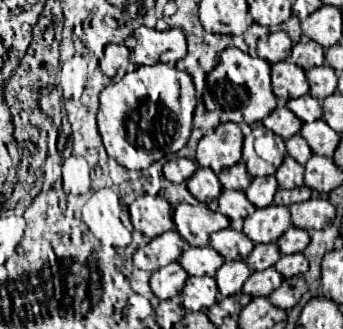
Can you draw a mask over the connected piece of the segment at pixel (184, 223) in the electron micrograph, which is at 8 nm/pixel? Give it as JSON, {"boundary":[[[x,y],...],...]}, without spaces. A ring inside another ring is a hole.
{"boundary":[[[177,204],[173,210],[173,222],[189,246],[207,246],[209,234],[229,226],[229,218],[209,210],[205,204]]]}

